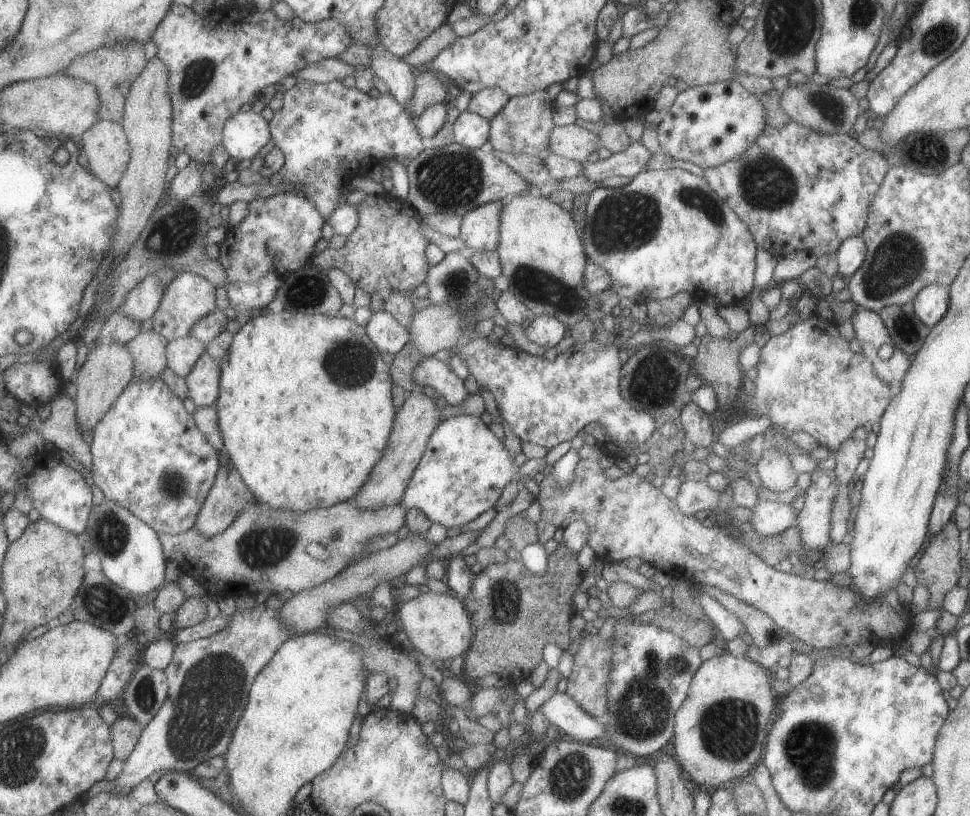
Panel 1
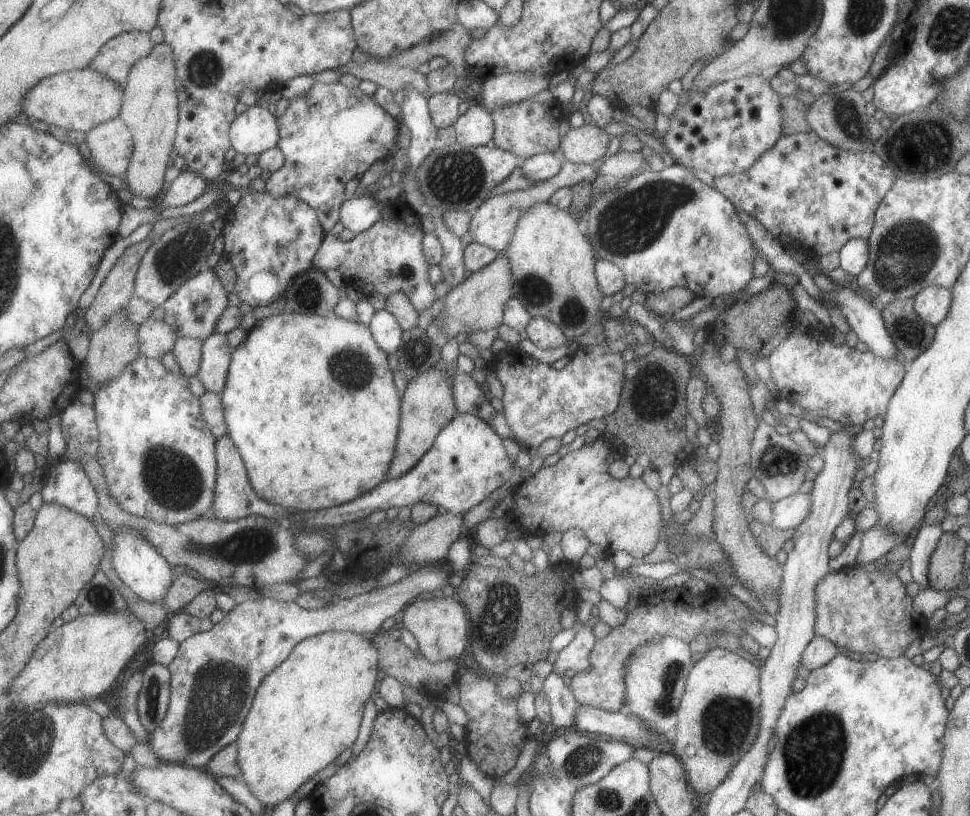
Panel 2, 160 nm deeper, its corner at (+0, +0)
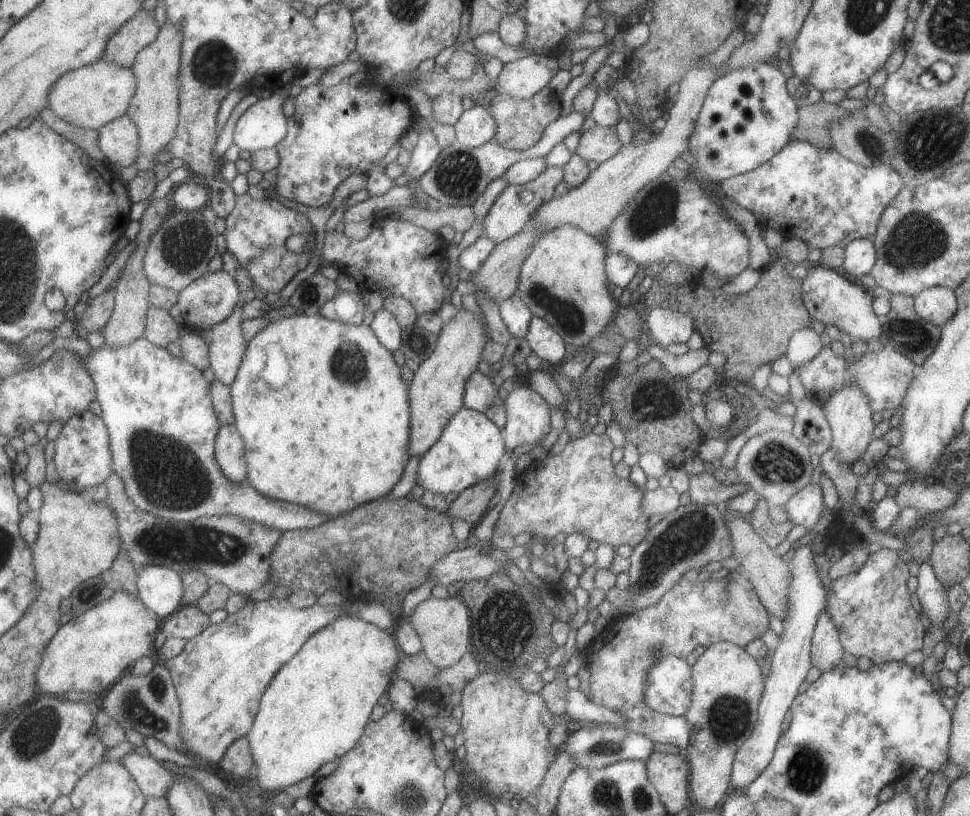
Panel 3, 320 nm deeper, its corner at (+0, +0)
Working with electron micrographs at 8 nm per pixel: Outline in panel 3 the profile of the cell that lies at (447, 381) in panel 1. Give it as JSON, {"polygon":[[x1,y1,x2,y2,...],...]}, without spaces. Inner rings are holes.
{"polygon":[[477,370,473,371,465,381,462,401,463,407,483,413,500,429,505,426,504,401,497,397,492,378]]}

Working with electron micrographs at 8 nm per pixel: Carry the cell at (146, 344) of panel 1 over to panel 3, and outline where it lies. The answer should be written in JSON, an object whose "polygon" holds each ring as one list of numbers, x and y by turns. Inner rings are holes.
{"polygon":[[151,305,146,312,146,323,142,336,152,345,165,347,179,340,181,332,167,310]]}

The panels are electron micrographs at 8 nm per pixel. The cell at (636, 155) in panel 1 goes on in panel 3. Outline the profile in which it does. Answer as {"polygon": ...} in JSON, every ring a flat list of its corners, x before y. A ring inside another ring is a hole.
{"polygon":[[545,167,533,180,520,185,509,185,495,197,482,222,482,232,494,243,501,242,528,226,536,210,554,197,555,185,562,179,561,167]]}

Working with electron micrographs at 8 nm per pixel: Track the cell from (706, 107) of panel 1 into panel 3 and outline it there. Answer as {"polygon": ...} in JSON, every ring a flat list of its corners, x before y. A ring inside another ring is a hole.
{"polygon":[[772,61,751,63,719,75,707,89,693,132,688,138,687,151,696,160,696,167,693,169,713,184,718,184,720,180,757,168,778,153,792,139,792,132,798,123,799,105,788,95,787,76,787,70]]}

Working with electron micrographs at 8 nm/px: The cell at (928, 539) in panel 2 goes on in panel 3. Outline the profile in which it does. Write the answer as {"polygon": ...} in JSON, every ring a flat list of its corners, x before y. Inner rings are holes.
{"polygon":[[929,562,919,565,916,577,916,595,921,610,927,614,930,624,941,626,951,611,948,605,947,591,937,580]]}

